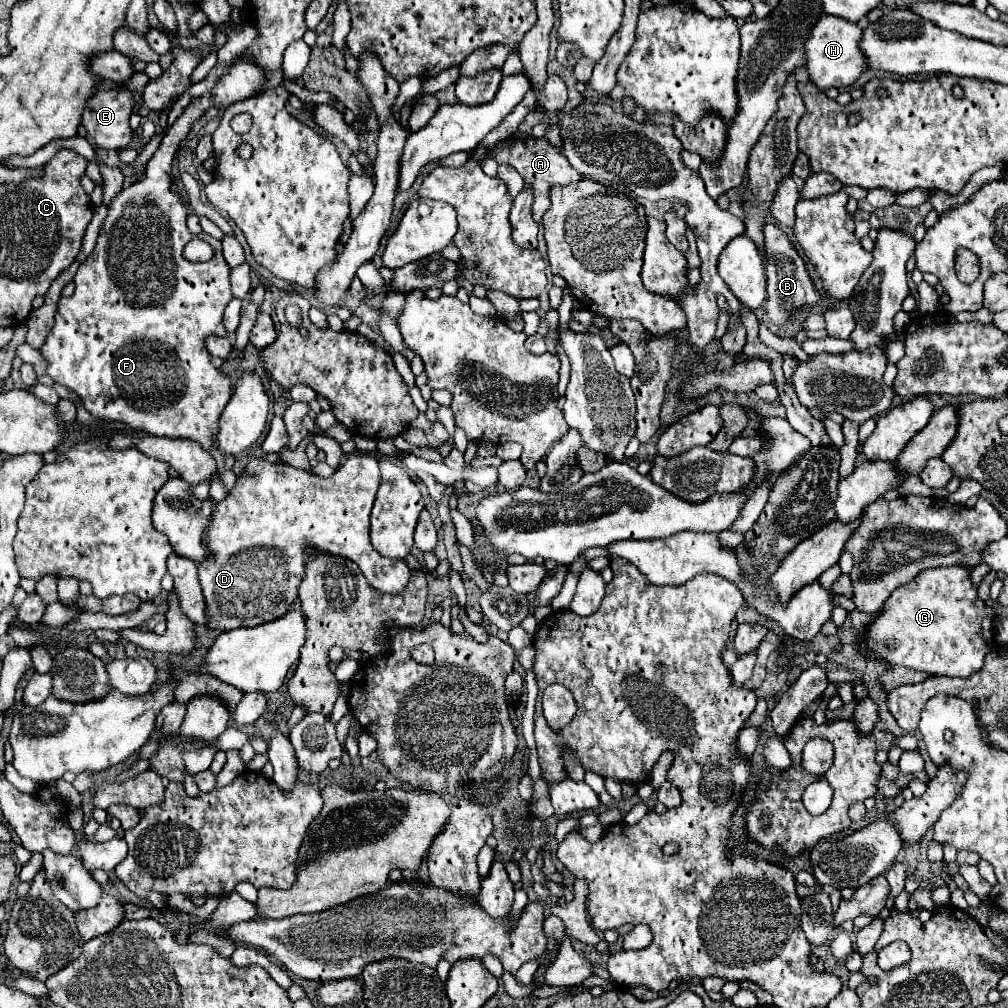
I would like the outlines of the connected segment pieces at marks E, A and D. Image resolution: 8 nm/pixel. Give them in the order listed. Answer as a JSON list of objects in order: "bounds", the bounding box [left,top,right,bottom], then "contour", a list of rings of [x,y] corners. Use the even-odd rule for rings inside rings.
[{"bounds":[83,91,133,151],"contour":[[[99,91],[85,105],[83,127],[97,147],[119,151],[125,149],[133,137],[129,127],[131,111],[131,91]]]},{"bounds":[487,137,583,223],"contour":[[[507,137],[503,141],[499,141],[489,153],[487,157],[495,159],[499,165],[511,165],[519,171],[519,175],[523,177],[525,185],[533,191],[533,219],[537,223],[541,223],[543,213],[549,207],[549,187],[553,185],[569,185],[569,183],[577,183],[579,179],[583,179],[583,175],[579,175],[565,159],[565,155],[553,147],[547,139],[537,139],[537,137],[527,137],[527,139],[519,139],[519,137]]]},{"bounds":[197,455,415,631],"contour":[[[351,455],[327,479],[315,477],[313,473],[281,461],[269,463],[265,459],[253,457],[243,473],[237,477],[237,483],[227,499],[215,505],[213,521],[205,535],[213,557],[207,559],[207,563],[199,563],[197,571],[203,595],[207,599],[207,613],[211,615],[211,623],[207,627],[223,631],[237,627],[255,627],[283,615],[283,611],[287,611],[295,601],[297,587],[303,579],[305,547],[319,547],[327,553],[337,553],[351,559],[359,565],[361,573],[373,589],[387,595],[399,595],[407,587],[415,569],[411,569],[405,559],[387,559],[379,555],[369,543],[369,515],[375,495],[379,491],[379,481],[379,463],[371,455]]]}]

